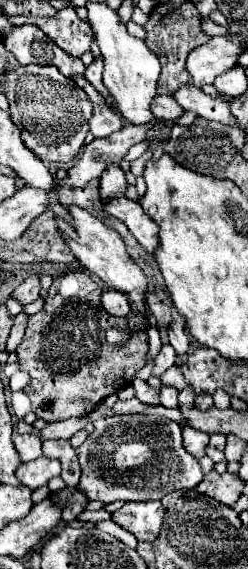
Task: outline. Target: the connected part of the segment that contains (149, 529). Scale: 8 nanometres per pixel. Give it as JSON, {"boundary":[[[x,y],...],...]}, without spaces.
{"boundary":[[[126,502],[112,520],[136,536],[138,542],[152,542],[162,526],[164,506],[160,502]]]}

